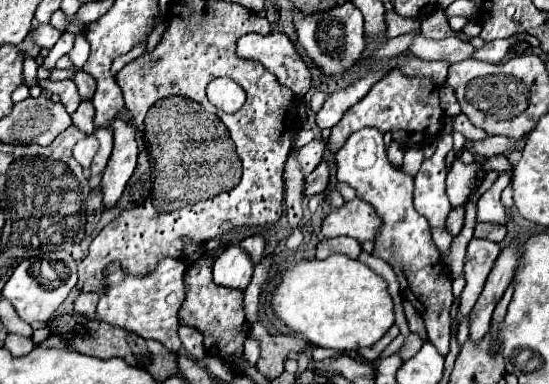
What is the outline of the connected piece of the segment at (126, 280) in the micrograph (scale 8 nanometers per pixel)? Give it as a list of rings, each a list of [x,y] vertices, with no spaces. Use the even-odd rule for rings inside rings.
[[[163,259],[159,261],[155,273],[147,277],[135,277],[135,275],[123,275],[119,271],[119,265],[111,265],[107,269],[107,295],[99,299],[97,305],[97,319],[123,327],[127,331],[137,333],[143,339],[157,339],[161,341],[169,351],[179,351],[181,341],[177,335],[179,327],[179,307],[185,299],[185,285],[183,285],[183,275],[185,275],[185,263],[179,259]]]

